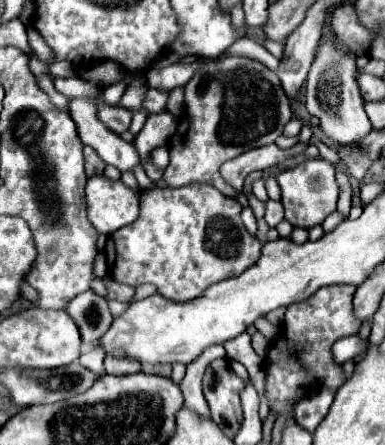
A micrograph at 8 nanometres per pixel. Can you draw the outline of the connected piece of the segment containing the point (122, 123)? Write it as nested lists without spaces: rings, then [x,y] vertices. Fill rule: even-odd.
[[[101,98],[97,102],[99,102],[99,120],[109,130],[113,130],[117,134],[123,134],[125,130],[129,130],[131,114],[133,114],[129,108],[123,108],[123,106],[107,106]]]

